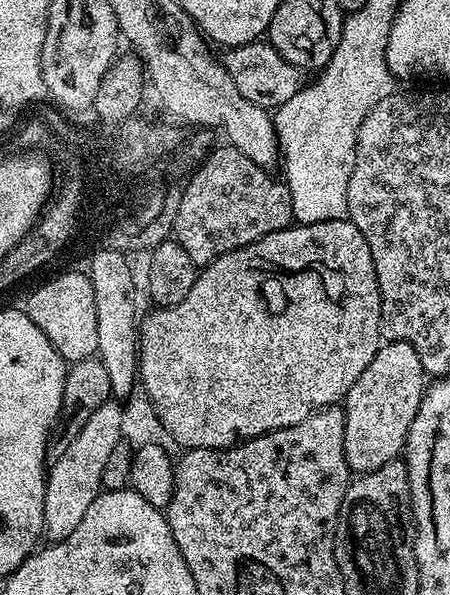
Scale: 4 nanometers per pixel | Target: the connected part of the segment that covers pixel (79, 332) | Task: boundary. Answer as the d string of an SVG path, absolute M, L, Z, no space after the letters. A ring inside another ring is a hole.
M79 271L75 276L61 278L46 289L40 290L32 299L29 316L34 319L42 335L50 339L50 343L65 362L97 356L98 307L94 307L94 287L87 272Z

